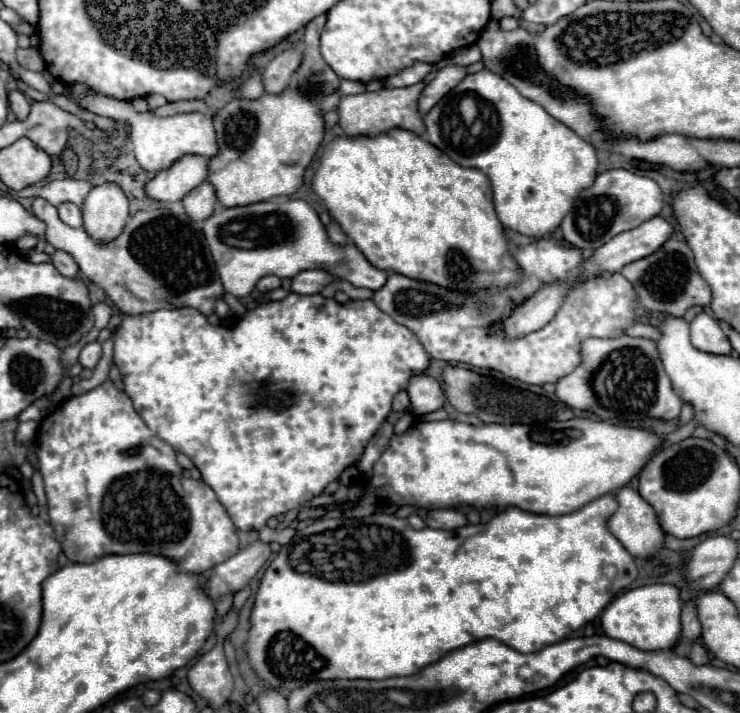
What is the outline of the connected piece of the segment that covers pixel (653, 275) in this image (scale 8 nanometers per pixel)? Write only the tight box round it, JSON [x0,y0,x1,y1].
[621,240,711,318]

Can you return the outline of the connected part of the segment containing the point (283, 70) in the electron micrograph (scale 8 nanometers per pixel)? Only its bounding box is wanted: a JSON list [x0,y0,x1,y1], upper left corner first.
[263,44,301,94]

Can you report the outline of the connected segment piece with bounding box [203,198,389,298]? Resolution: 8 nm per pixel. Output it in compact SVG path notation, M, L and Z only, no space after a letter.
M275 198L249 206L219 206L203 224L203 234L217 264L225 292L243 298L251 294L257 280L267 274L293 278L303 270L327 270L353 286L377 290L385 284L389 272L379 270L353 244L337 246L329 240L317 212L305 200Z

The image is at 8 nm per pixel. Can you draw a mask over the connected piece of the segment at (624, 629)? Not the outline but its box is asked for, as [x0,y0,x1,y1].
[601,584,681,650]

